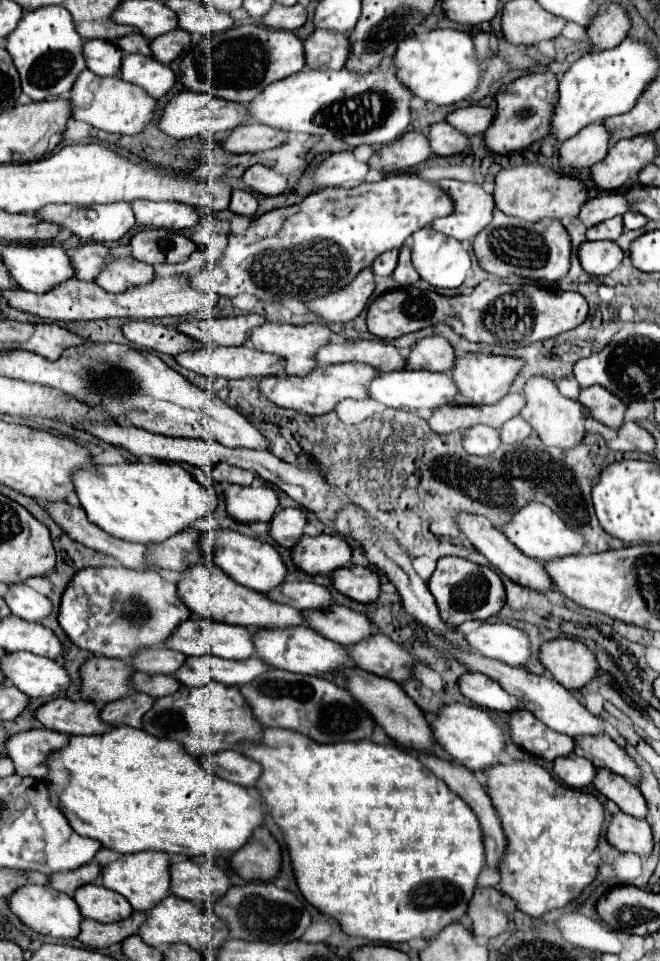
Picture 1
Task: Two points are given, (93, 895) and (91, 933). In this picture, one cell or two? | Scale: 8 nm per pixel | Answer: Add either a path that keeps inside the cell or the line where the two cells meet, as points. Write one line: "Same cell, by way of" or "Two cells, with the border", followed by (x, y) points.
Two cells, with the border (85, 918), (89, 918), (90, 920), (96, 920), (96, 922), (114, 923), (120, 922), (120, 920), (127, 920), (135, 911)

